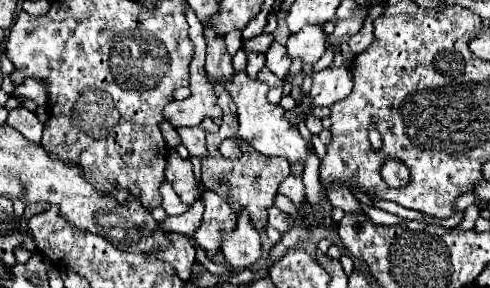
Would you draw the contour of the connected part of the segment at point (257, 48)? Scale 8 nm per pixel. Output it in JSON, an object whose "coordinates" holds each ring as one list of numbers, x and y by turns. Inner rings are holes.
{"coordinates":[[259,35,253,39,245,39,241,49,247,53,265,53,271,43,273,43,273,35]]}

